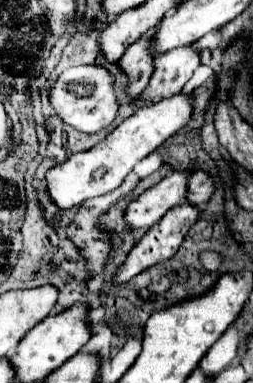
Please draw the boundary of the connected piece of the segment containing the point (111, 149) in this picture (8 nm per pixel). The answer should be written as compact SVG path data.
M189 93L173 95L171 99L163 99L161 103L137 109L129 119L125 119L117 129L113 129L103 141L93 145L89 151L81 151L71 155L67 161L51 167L45 173L49 199L61 209L79 207L87 199L105 195L117 189L127 173L131 173L133 165L143 157L161 147L175 131L179 131L185 123L189 123L193 111L193 99Z

